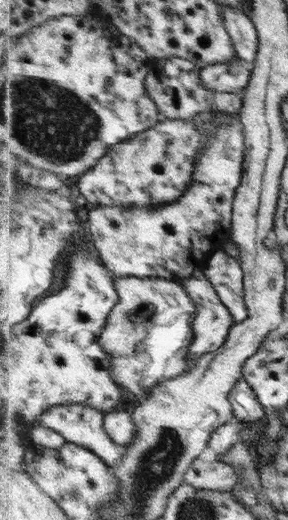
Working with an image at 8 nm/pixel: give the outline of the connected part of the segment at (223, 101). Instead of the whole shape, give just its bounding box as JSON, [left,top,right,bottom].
[147,57,245,120]

